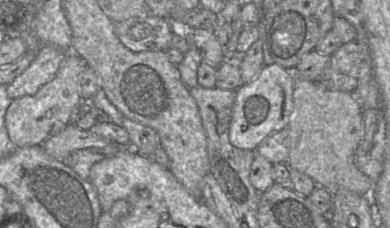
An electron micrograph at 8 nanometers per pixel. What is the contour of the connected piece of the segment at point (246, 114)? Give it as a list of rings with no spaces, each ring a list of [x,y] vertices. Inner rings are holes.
[[[278,64],[264,66],[250,82],[236,90],[229,126],[229,141],[240,149],[255,151],[272,133],[285,129],[293,111],[295,78]]]

